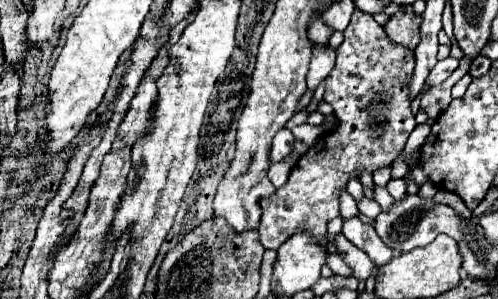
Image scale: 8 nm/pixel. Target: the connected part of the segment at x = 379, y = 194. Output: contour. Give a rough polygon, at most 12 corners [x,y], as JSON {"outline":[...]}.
{"outline":[[374,186],[374,200],[382,210],[390,208],[394,198],[386,188]]}

